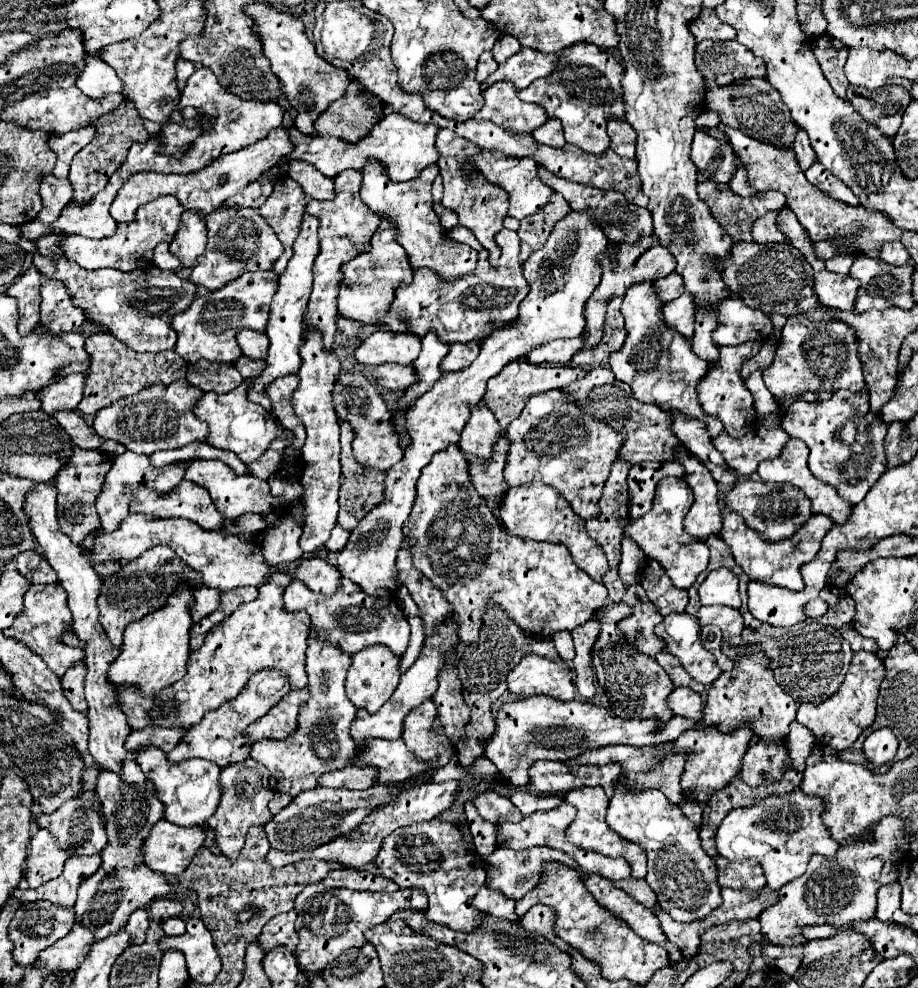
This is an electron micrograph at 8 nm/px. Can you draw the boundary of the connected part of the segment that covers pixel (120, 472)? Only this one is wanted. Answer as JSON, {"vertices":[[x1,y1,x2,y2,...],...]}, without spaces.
{"vertices":[[123,452,119,456,113,458,111,470,107,472,107,482,97,498,97,514,101,518,101,530,97,530,97,534,107,534,119,528,121,520,129,514,129,500,131,496,141,488,141,486,149,486,149,488,157,488,157,492,169,492,171,488,175,488,185,474,185,464,187,462,173,462,169,466,153,466,149,456,139,456,135,452]]}

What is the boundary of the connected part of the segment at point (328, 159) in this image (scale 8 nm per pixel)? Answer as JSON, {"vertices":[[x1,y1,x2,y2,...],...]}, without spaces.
{"vertices":[[387,114,383,120,379,120,371,134,367,138,363,138,359,144,347,144,343,140,335,140,335,138,313,138,313,136,305,136,301,132,297,132,297,128,291,128,291,140,295,144,293,150,293,160,305,160,309,164,313,164,315,168,319,168,319,172,323,172,329,178,335,178,339,172,347,170,347,168,355,168,355,170,363,170,365,164,369,160,377,160,385,170,387,176,393,182,407,182,419,176,419,172,423,172,429,164,437,164,437,148,435,148,435,136,437,136,439,128,433,124,421,124,421,122,413,122,401,114]]}

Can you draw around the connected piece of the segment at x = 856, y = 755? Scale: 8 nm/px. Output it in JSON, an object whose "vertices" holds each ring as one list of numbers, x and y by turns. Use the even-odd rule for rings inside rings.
{"vertices":[[863,736,849,748,849,750,845,750,845,752,841,752,839,756,843,758,843,760,847,760,847,762,857,762,857,764,867,764,869,766,869,762,867,762,867,758,863,756]]}

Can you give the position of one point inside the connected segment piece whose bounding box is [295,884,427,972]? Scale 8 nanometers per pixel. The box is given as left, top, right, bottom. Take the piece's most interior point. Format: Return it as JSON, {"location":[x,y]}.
{"location":[342,917]}

